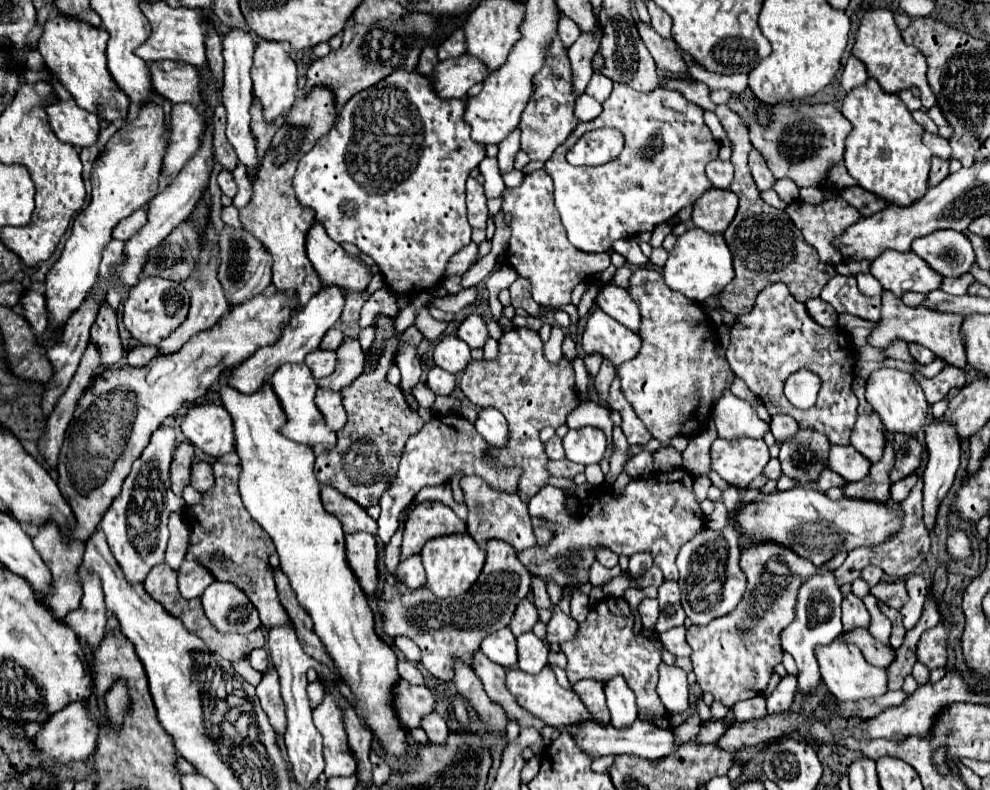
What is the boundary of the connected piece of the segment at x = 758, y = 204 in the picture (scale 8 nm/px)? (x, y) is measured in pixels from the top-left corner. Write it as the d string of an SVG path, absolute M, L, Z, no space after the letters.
M721 114L721 124L727 130L727 136L733 140L733 156L731 162L735 166L735 178L731 182L731 192L739 196L739 208L729 224L729 228L723 232L725 242L733 254L733 266L735 266L735 278L731 284L719 294L719 304L723 310L731 312L733 316L749 314L755 306L757 294L767 286L775 282L783 282L789 286L789 292L795 300L807 302L809 298L817 298L823 284L827 284L837 272L831 264L823 264L815 250L805 242L803 234L799 234L797 226L793 226L791 218L787 218L785 210L777 210L769 204L765 204L759 198L759 190L749 176L747 170L747 154L753 148L749 142L747 128L739 120L739 116L733 114Z

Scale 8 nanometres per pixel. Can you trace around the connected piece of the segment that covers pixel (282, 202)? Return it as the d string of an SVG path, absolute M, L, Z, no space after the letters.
M315 86L307 92L307 96L303 96L303 100L297 100L261 160L261 168L253 182L251 202L239 210L243 228L255 234L255 238L259 238L273 254L273 286L277 290L295 290L299 306L305 306L309 298L323 288L323 284L305 254L305 236L315 220L315 212L299 204L293 190L293 174L301 156L307 154L313 144L335 126L337 118L339 110L335 98L325 86Z

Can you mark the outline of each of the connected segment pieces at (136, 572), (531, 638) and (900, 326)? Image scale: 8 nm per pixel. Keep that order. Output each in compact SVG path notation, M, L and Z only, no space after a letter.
M161 426L159 430L155 430L149 446L135 460L131 474L125 478L121 494L113 500L101 520L101 530L107 536L107 544L129 584L145 582L151 568L163 564L169 540L167 518L171 512L179 512L185 506L185 500L173 494L169 482L169 464L175 446L177 442L173 428Z
M525 632L523 636L517 638L517 648L519 648L517 666L527 674L539 674L547 664L549 646L543 640L539 640L533 632Z
M883 292L881 320L877 322L875 330L869 334L867 342L877 350L885 350L897 340L915 342L915 344L921 344L921 346L929 348L935 356L943 358L947 364L957 366L957 368L965 368L967 366L967 356L965 356L965 340L961 336L963 320L965 320L965 316L961 316L961 314L941 314L941 312L937 312L933 308L927 308L927 306L909 308L899 298L895 298L893 294Z

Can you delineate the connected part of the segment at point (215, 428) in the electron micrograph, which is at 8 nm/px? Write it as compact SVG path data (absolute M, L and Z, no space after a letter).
M197 404L181 422L185 438L209 456L221 458L235 450L231 414L217 404Z

